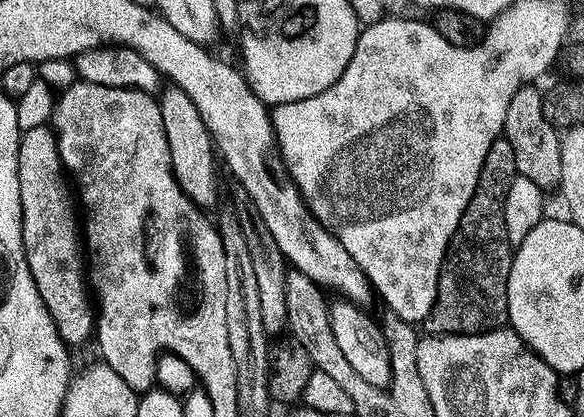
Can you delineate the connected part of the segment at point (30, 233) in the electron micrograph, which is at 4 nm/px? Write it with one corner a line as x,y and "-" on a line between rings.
48,125
26,130
19,136
17,180
20,182
22,244
30,276
62,342
82,343
95,334
96,311
84,270
84,243
79,228
76,229
70,193
64,183
66,177
58,142

